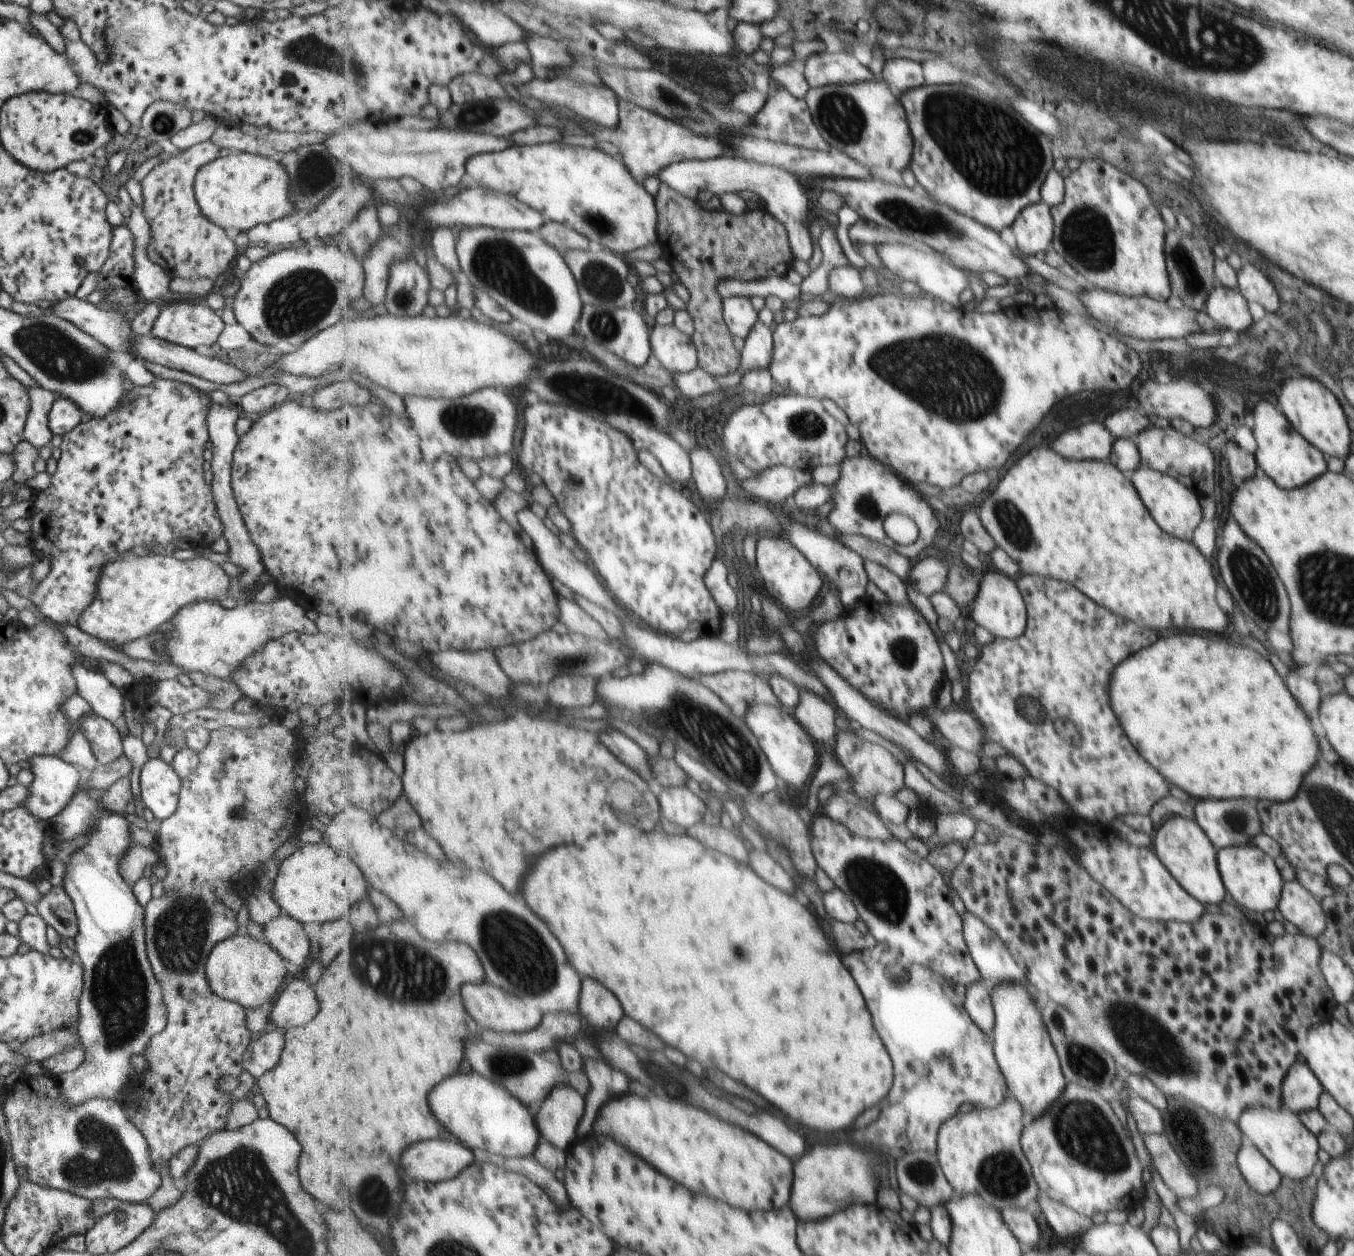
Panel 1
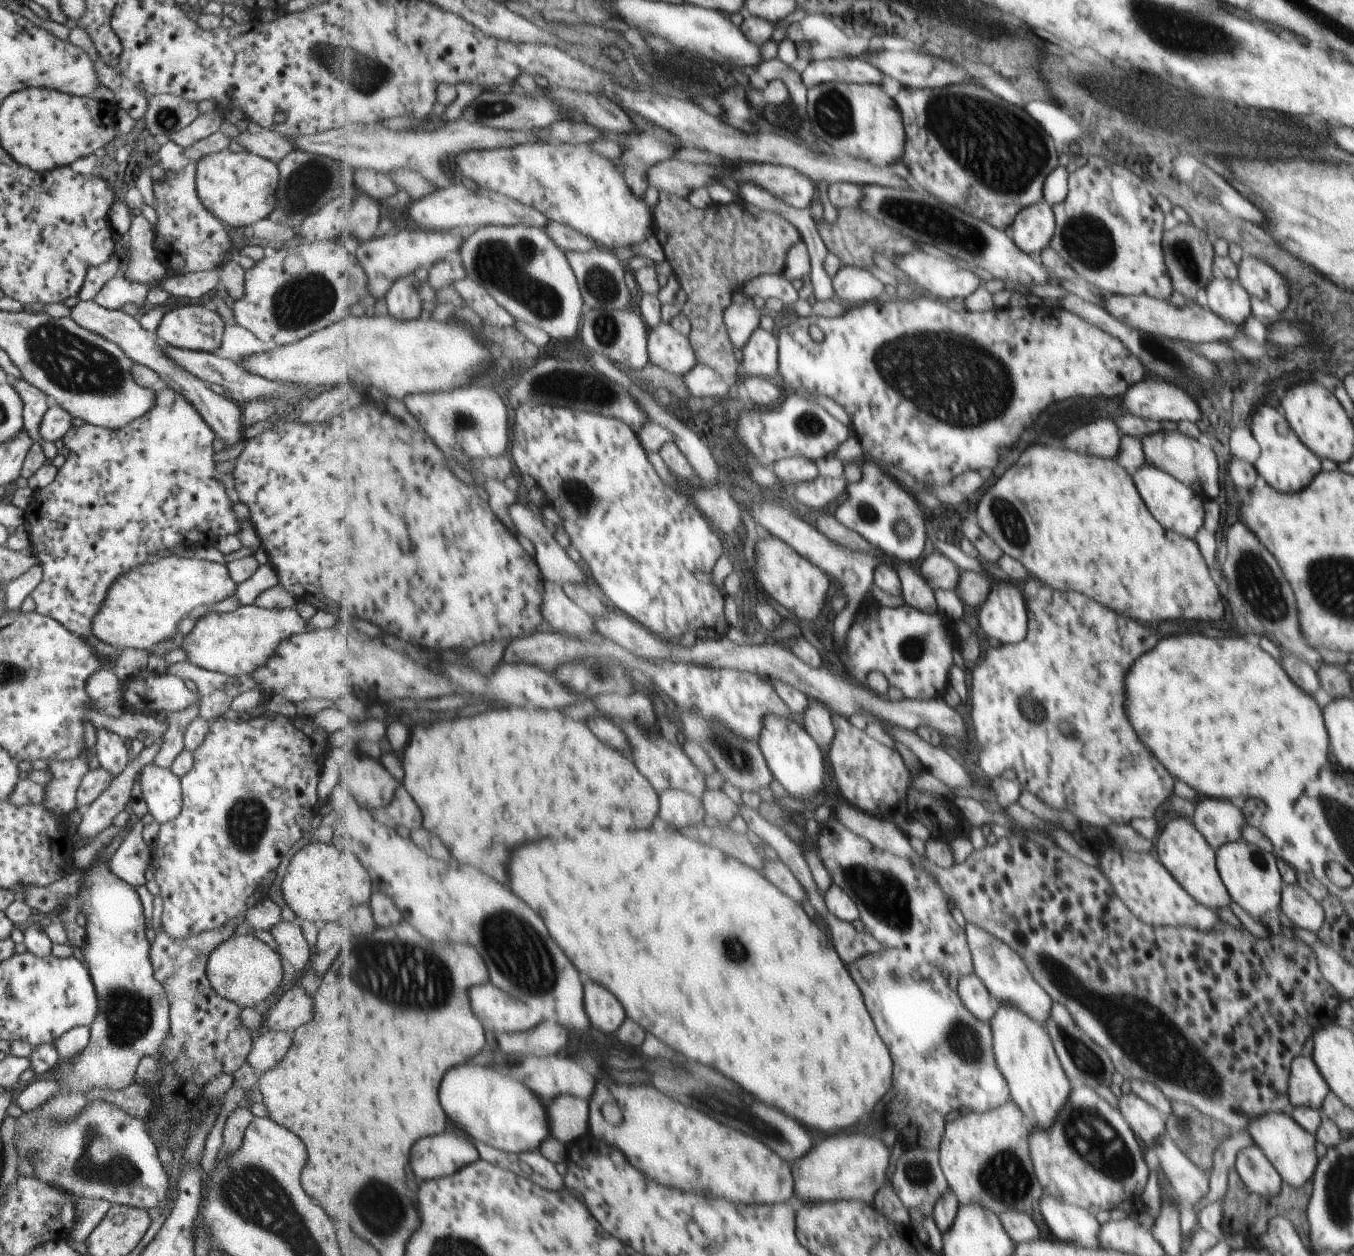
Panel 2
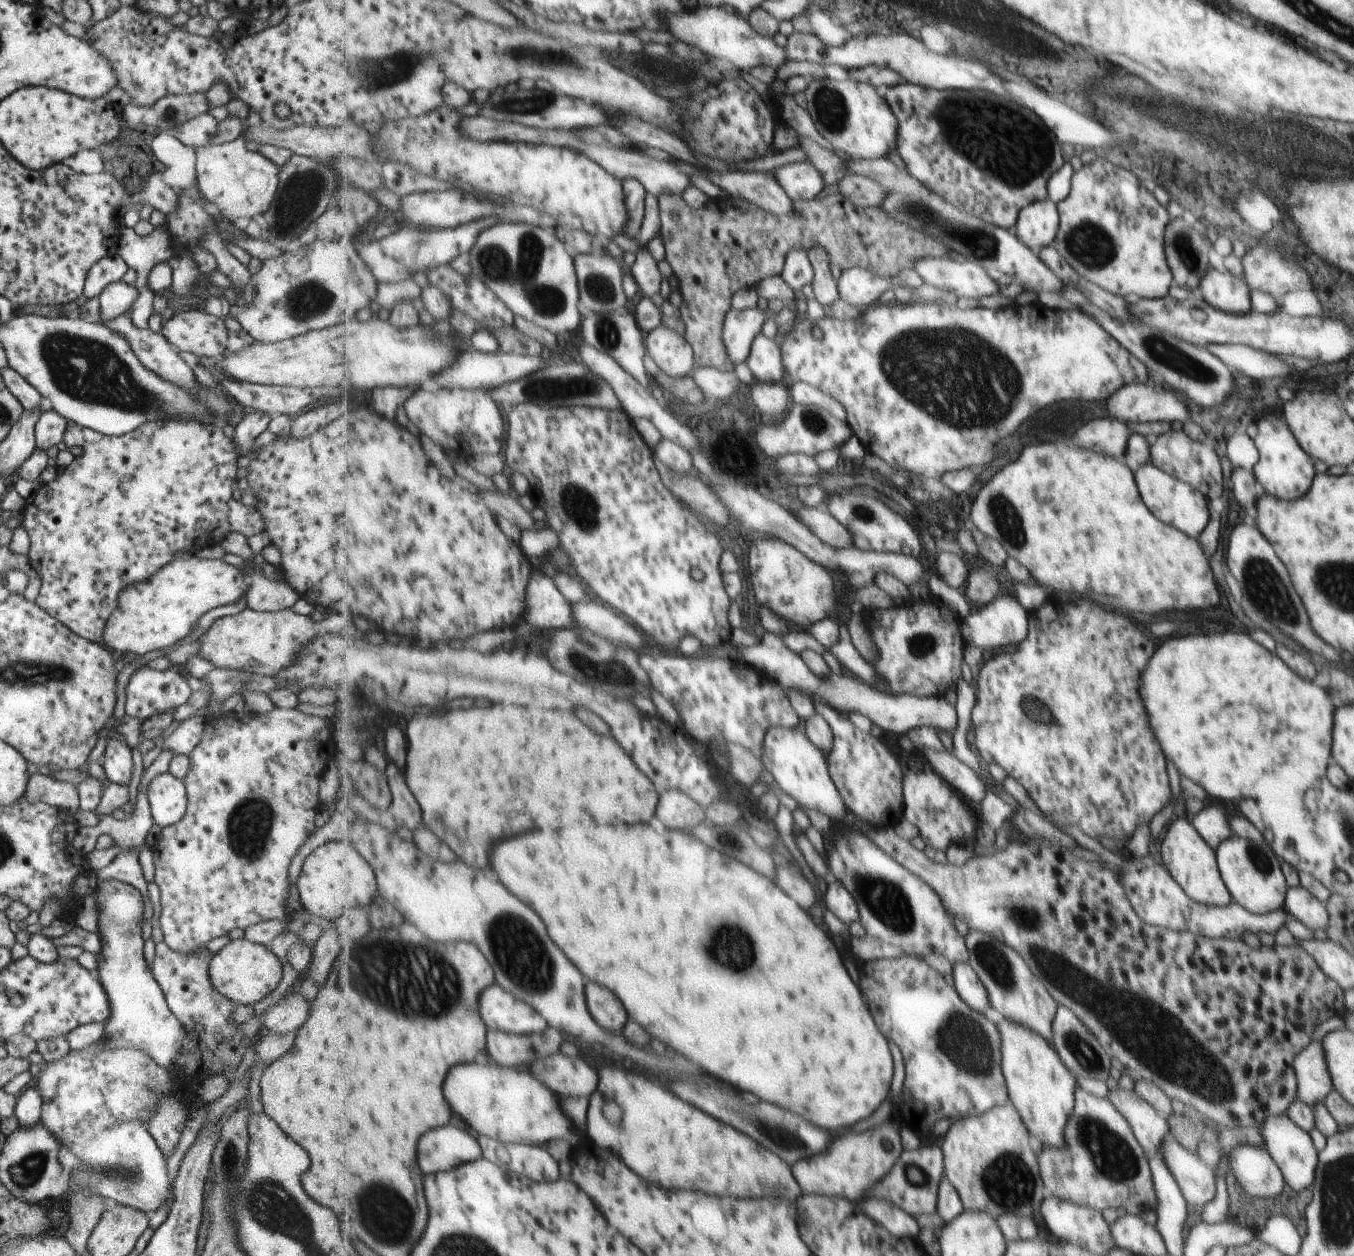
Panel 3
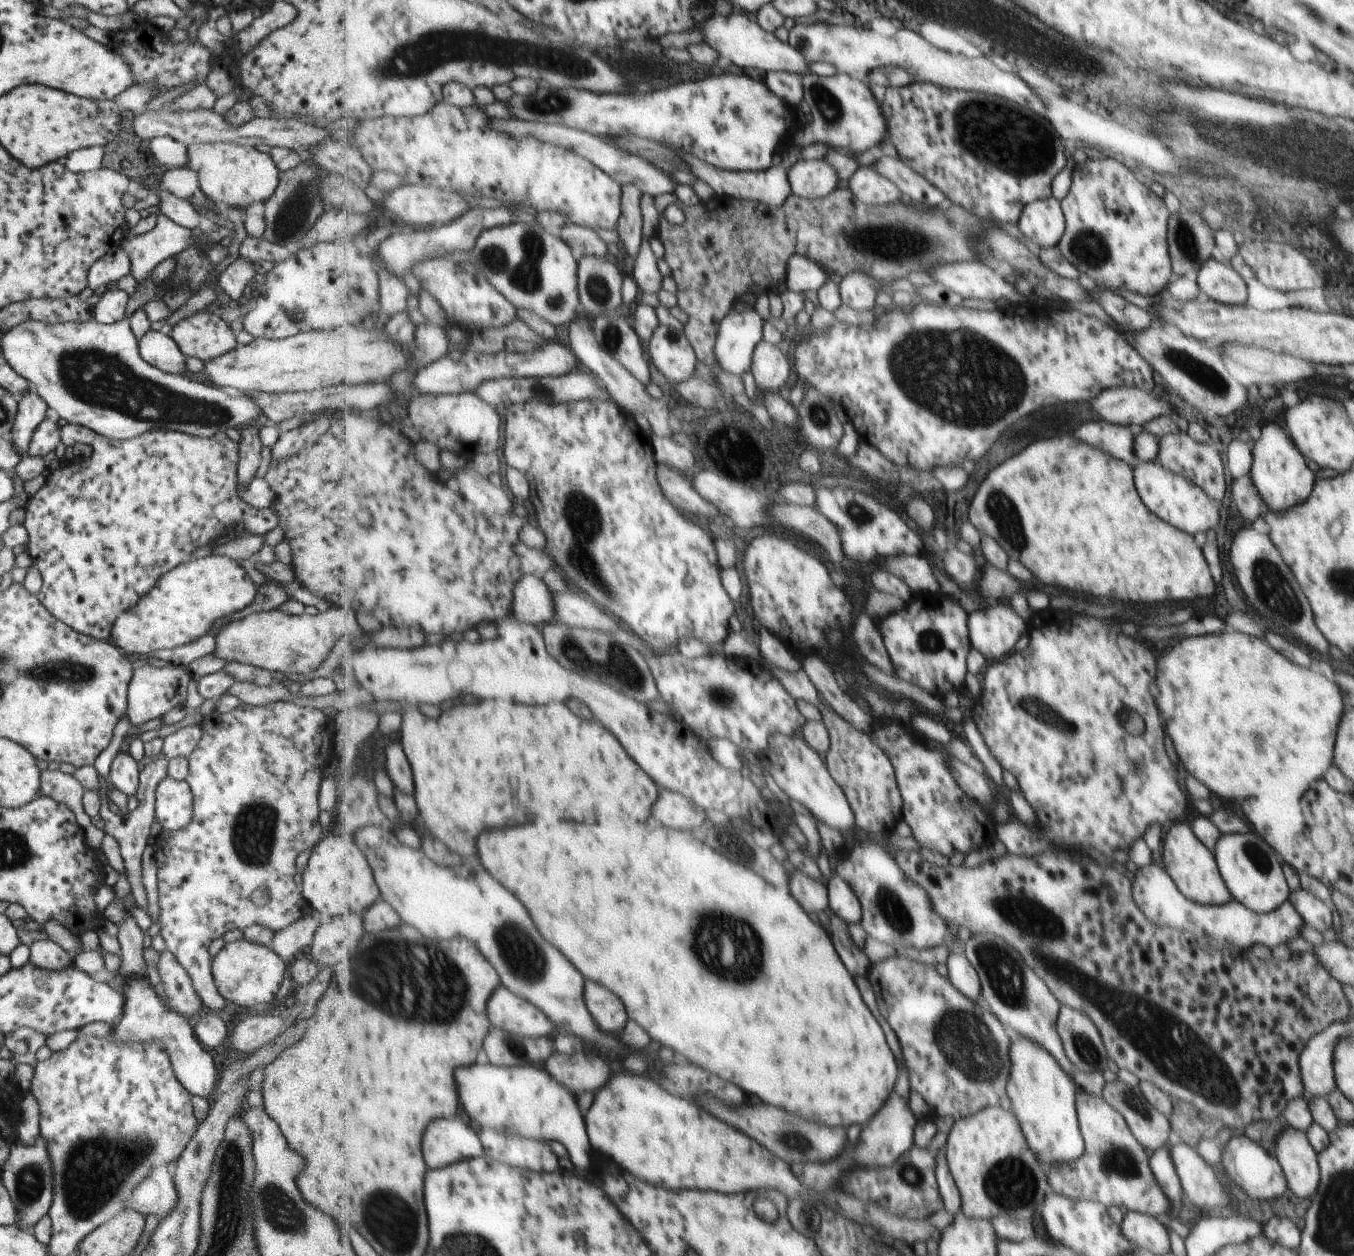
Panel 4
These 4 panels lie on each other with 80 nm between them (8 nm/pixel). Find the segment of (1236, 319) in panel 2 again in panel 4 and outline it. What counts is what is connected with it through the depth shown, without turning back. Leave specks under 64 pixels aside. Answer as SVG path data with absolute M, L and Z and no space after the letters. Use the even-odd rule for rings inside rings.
M1207 259L1196 272L1194 279L1198 290L1222 305L1245 305L1245 283L1233 269L1225 264Z

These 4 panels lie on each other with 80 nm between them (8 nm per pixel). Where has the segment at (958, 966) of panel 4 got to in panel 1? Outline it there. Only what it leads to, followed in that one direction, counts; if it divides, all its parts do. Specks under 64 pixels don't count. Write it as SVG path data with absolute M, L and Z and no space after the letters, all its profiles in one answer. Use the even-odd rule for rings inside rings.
M975 983L968 986L965 988L964 1005L973 1022L982 1028L986 1035L993 1036L996 1014L990 991L990 986L987 984Z

